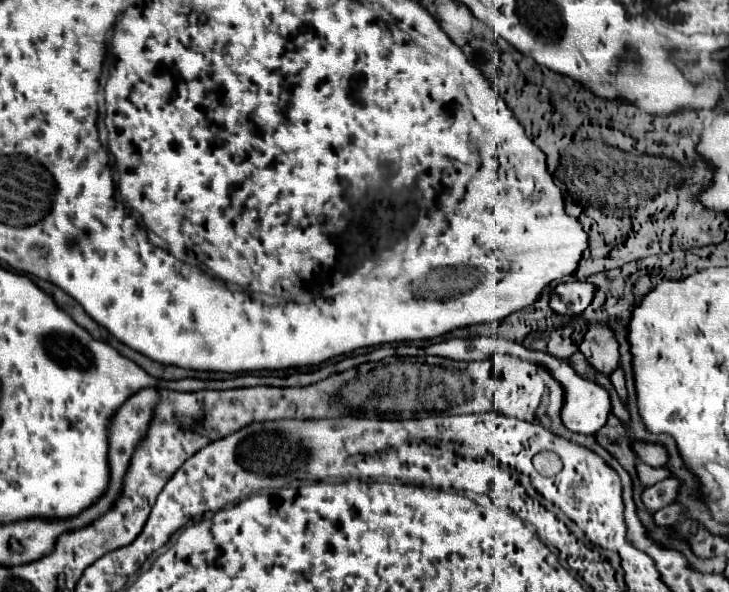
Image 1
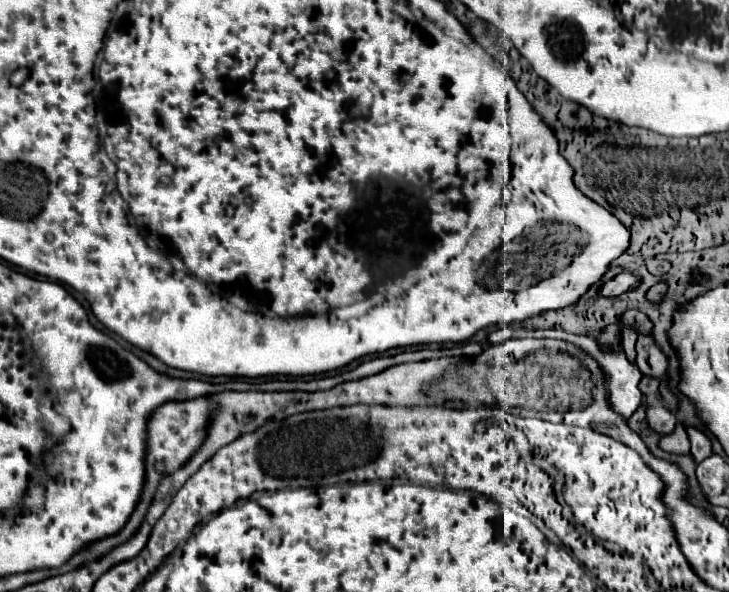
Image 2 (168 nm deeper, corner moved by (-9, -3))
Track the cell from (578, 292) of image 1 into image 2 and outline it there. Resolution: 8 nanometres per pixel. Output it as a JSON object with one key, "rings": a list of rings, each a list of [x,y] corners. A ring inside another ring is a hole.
{"rings":[[[622,272],[622,274],[618,274],[616,278],[604,282],[604,284],[600,286],[598,294],[600,294],[600,296],[618,296],[618,294],[626,292],[626,290],[628,290],[632,284],[636,284],[636,282],[638,282],[638,278],[636,278],[634,274]]]}

